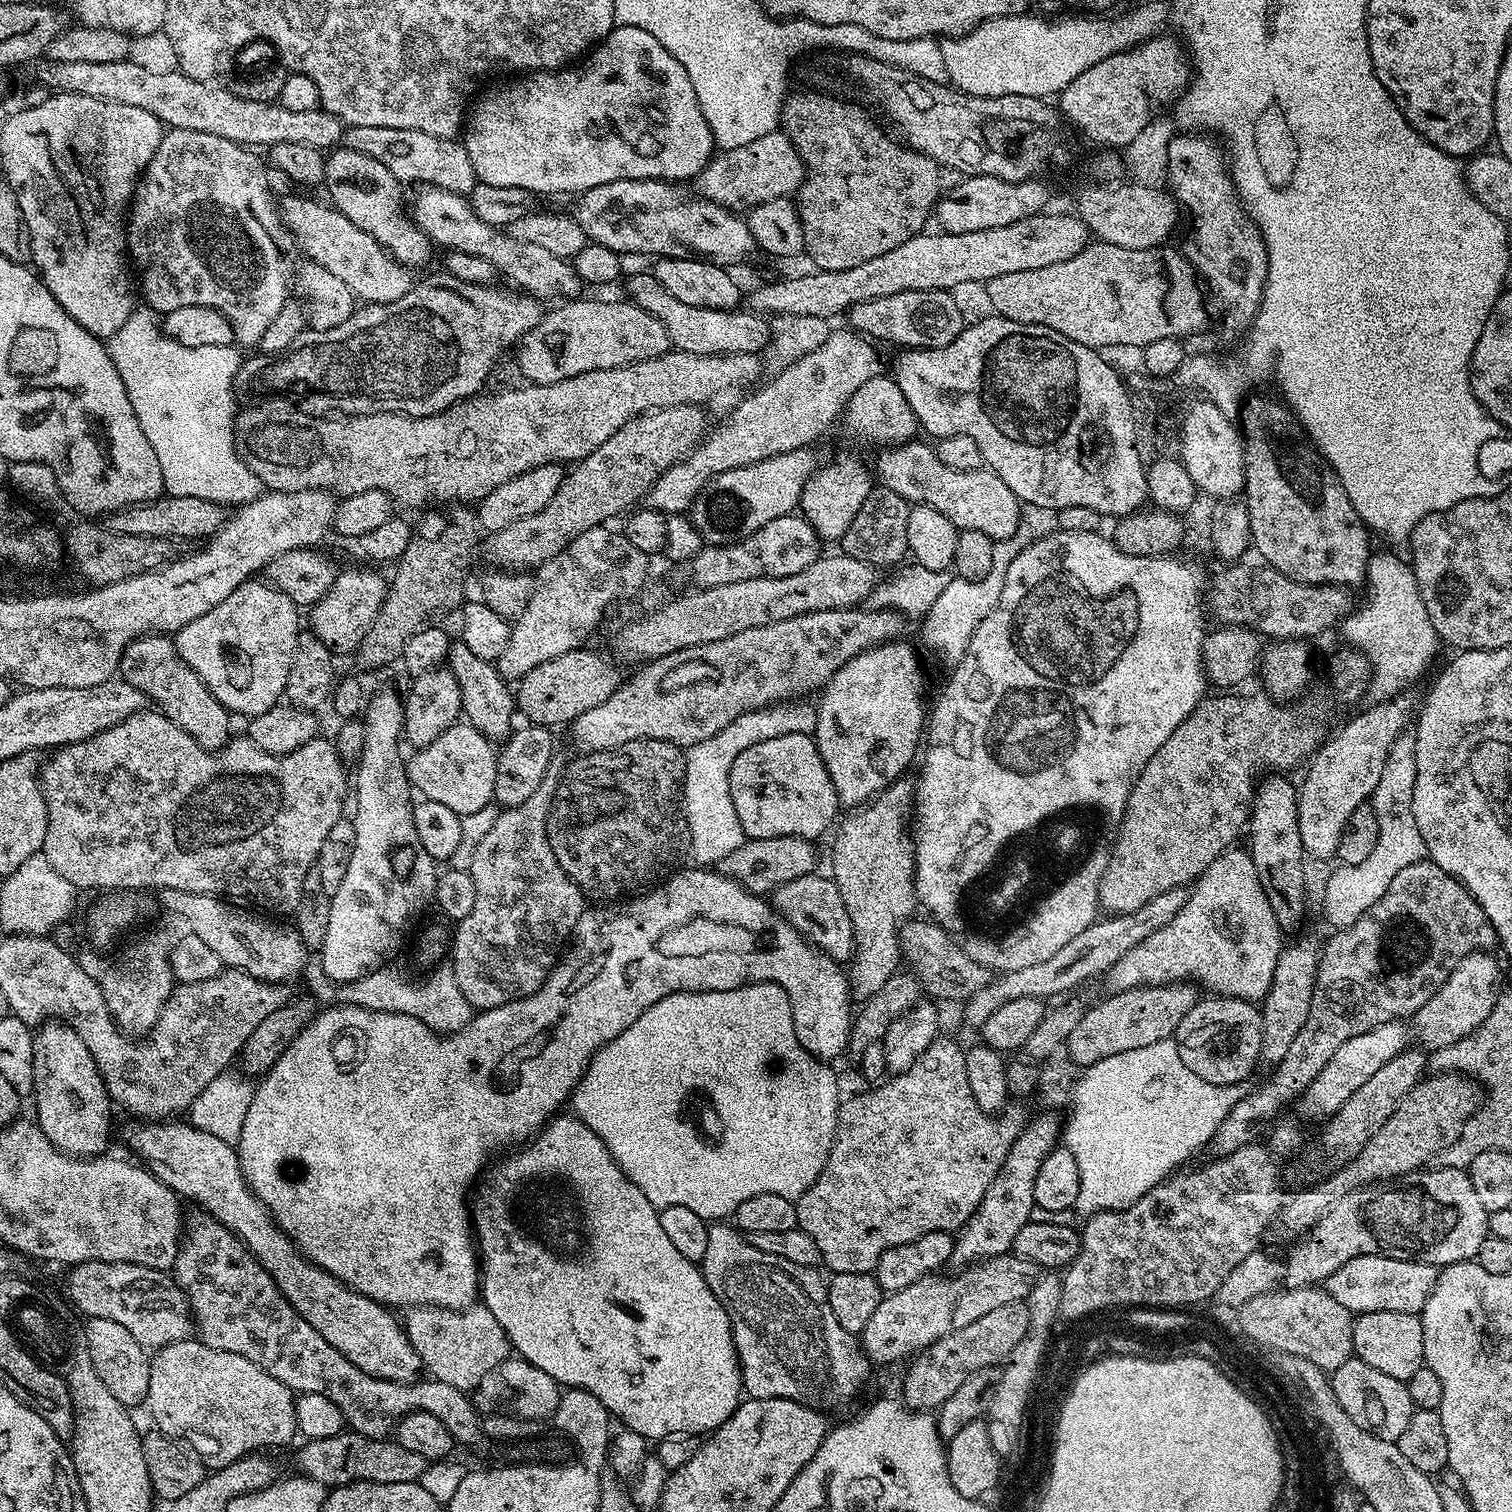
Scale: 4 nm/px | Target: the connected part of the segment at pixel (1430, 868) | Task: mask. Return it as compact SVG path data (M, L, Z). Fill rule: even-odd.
M1427 858L1414 862L1414 866L1406 866L1406 870L1398 870L1394 882L1390 882L1390 890L1386 890L1386 894L1382 894L1382 898L1378 898L1378 902L1374 902L1374 906L1370 906L1370 910L1366 910L1366 914L1362 914L1362 918L1358 918L1358 922L1354 922L1348 928L1333 931L1331 934L1333 936L1328 941L1325 939L1322 944L1320 965L1314 986L1314 998L1310 998L1310 1015L1306 1018L1306 1026L1302 1026L1302 1030L1298 1030L1298 1038L1294 1038L1286 1058L1282 1058L1282 1062L1275 1064L1271 1071L1273 1072L1272 1078L1266 1081L1261 1088L1249 1091L1248 1096L1242 1098L1242 1102L1238 1102L1234 1106L1234 1110L1230 1110L1230 1114L1226 1114L1226 1118L1222 1118L1222 1126L1218 1126L1218 1130L1214 1130L1210 1145L1211 1151L1214 1150L1213 1153L1216 1156L1234 1154L1234 1150L1240 1150L1242 1146L1257 1143L1261 1139L1260 1135L1264 1131L1265 1135L1273 1121L1281 1115L1279 1112L1283 1110L1284 1104L1290 1103L1292 1099L1293 1103L1297 1098L1303 1096L1312 1079L1322 1070L1322 1066L1326 1066L1326 1062L1330 1062L1330 1058L1334 1058L1334 1054L1337 1052L1338 1046L1342 1046L1342 1042L1350 1042L1350 1038L1358 1038L1358 1034L1366 1034L1374 1026L1382 1026L1391 1020L1403 1021L1405 1018L1411 1018L1418 1010L1422 1010L1422 1006L1426 1006L1426 1002L1430 1002L1430 998L1434 998L1434 994L1438 994L1438 990L1446 982L1449 974L1458 966L1458 962L1462 962L1462 958L1466 958L1471 952L1487 952L1495 949L1498 944L1496 931L1490 918L1486 918L1482 906L1472 897L1468 887L1448 874L1446 870L1442 870L1442 866L1438 866Z

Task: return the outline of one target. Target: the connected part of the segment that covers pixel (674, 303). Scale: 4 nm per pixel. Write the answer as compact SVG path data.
M648 270L629 278L626 296L631 303L654 314L654 318L658 318L666 326L666 334L671 347L681 352L703 356L729 356L751 352L760 354L769 347L773 338L773 325L763 315L751 310L727 312L726 310L706 310L698 306L686 306L686 302L678 302L678 298L673 298L662 287L662 282L658 282L658 278Z

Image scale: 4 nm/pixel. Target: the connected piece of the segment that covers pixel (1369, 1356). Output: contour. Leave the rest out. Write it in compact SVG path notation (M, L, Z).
M1394 1310L1361 1312L1355 1317L1352 1333L1355 1359L1366 1362L1366 1366L1374 1366L1374 1370L1382 1370L1382 1374L1390 1374L1390 1378L1407 1382L1419 1368L1425 1367L1422 1322L1417 1313Z

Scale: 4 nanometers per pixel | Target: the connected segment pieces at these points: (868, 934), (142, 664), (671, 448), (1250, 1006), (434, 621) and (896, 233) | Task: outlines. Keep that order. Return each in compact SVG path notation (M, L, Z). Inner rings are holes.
M901 778L867 804L857 807L845 820L843 817L835 829L830 876L842 894L842 902L846 902L850 922L854 922L856 955L847 974L853 997L860 1002L878 994L901 967L900 925L913 919L912 911L918 908L916 845L910 831L913 816L914 784Z
M153 634L132 640L120 659L118 676L134 686L134 690L142 690L144 697L151 703L153 700L156 703L153 705L166 718L170 718L174 726L182 726L182 730L186 730L186 734L190 734L198 746L219 750L228 743L228 709L218 702L218 698L214 698L214 694L210 694L202 678L198 678L198 674L186 666L176 652L176 641L171 635Z
M679 404L635 416L633 420L626 422L626 426L622 426L614 435L606 438L606 442L602 442L598 450L594 450L584 460L579 461L573 467L576 468L573 472L569 471L565 475L558 494L554 494L554 498L550 498L550 502L546 502L546 506L538 510L538 514L530 514L530 518L518 518L518 522L506 526L506 530L491 533L483 541L482 556L484 552L485 558L496 570L536 570L566 546L570 546L570 542L574 542L578 534L607 525L608 519L618 515L619 512L627 513L629 511L627 508L631 504L639 505L647 497L649 490L658 482L662 473L670 470L699 447L710 428L710 423L708 424L707 418L704 417L704 411L705 409L698 404Z
M1212 994L1207 998L1197 999L1190 1014L1186 1014L1186 1018L1182 1018L1174 1039L1178 1046L1178 1054L1182 1054L1182 1062L1186 1062L1186 1066L1190 1066L1190 1070L1194 1070L1194 1074L1198 1074L1198 1078L1215 1084L1245 1083L1249 1079L1247 1076L1255 1070L1256 1064L1261 1063L1260 1051L1264 1035L1262 1034L1260 1008L1253 1001L1239 1000L1233 996Z
M448 506L443 510L428 510L420 521L415 521L412 533L412 544L406 546L406 554L395 561L396 577L388 584L388 593L384 596L382 610L378 610L378 618L374 618L374 626L366 630L366 638L356 647L354 659L360 668L380 668L383 664L392 664L401 659L406 650L406 642L414 638L414 634L422 634L422 630L437 627L452 611L465 603L464 583L468 580L468 571L472 568L472 555L477 555L478 545L482 540L480 519L468 506Z
M794 92L784 101L780 123L782 131L792 139L806 169L794 203L800 210L804 252L816 263L813 265L821 272L851 270L921 235L927 229L924 227L928 219L933 219L934 209L942 195L940 165L926 154L916 152L893 138L887 131L884 133L863 107L832 94L823 96L820 92Z

